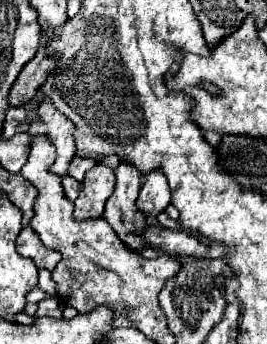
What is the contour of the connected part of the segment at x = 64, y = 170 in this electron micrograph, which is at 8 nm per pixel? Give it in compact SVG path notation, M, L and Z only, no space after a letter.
M42 101L38 107L38 119L32 121L30 125L30 135L46 135L52 145L56 147L56 161L50 165L50 171L66 177L68 175L68 165L74 157L74 123L62 115L58 109L50 105L50 101Z

